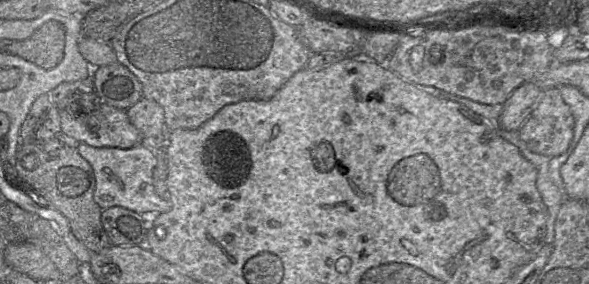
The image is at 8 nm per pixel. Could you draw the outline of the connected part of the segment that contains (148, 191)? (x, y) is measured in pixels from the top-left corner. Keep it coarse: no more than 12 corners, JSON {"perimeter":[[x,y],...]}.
{"perimeter":[[80,142],[94,201],[152,217],[171,200],[155,191],[157,150]]}

